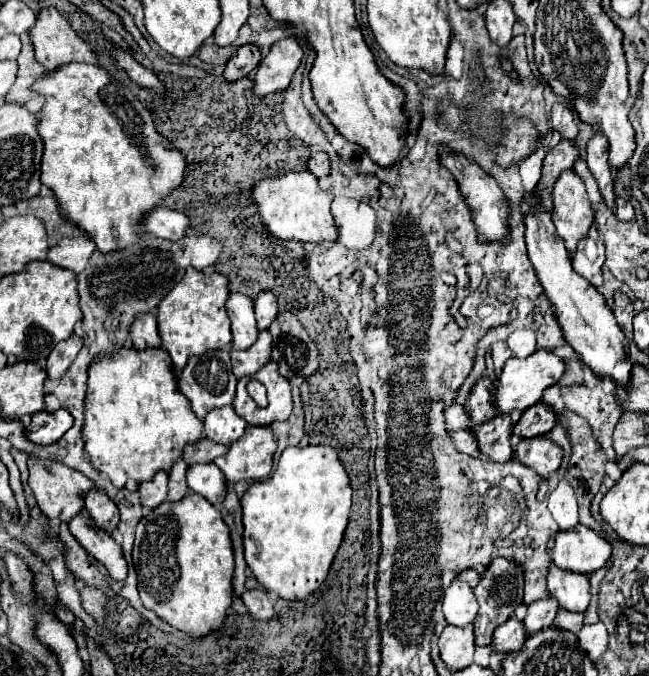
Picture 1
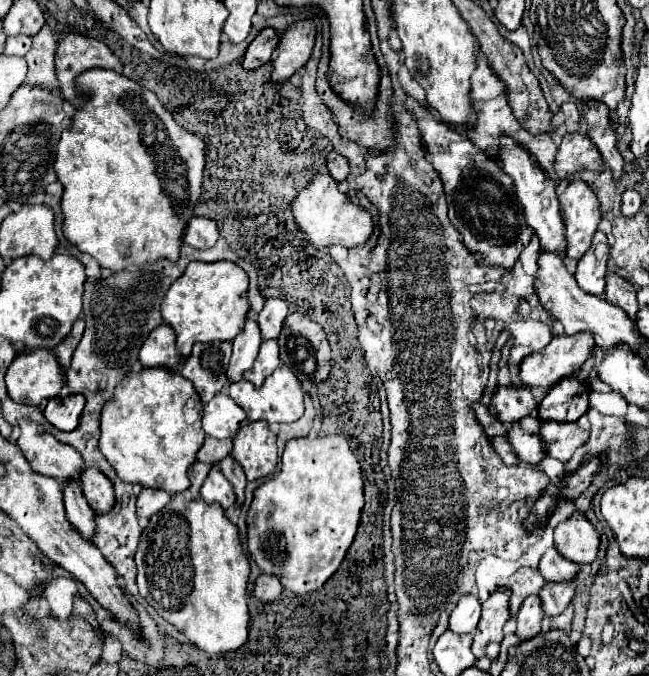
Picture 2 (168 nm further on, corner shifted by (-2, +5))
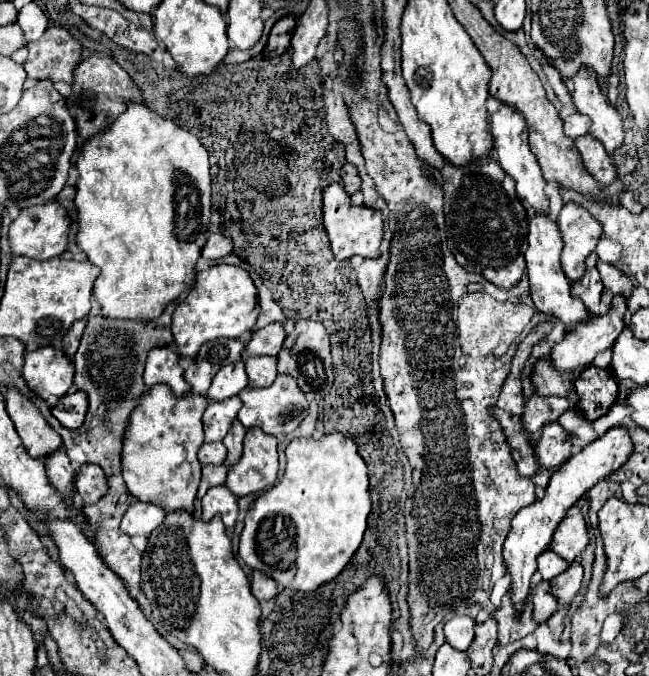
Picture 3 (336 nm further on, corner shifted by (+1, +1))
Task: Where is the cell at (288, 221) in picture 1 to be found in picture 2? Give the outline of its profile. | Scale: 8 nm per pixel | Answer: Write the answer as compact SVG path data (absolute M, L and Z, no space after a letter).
M316 174L316 178L292 202L292 212L304 236L318 250L326 250L332 244L342 244L348 248L362 246L368 242L374 230L372 214L366 212L362 206L354 204L344 192L340 192L338 182L330 174Z

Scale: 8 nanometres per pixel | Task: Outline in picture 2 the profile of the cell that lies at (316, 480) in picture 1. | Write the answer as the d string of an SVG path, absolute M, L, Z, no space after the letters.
M340 434L292 438L282 454L280 474L254 492L250 508L256 518L248 530L248 552L258 568L276 574L294 594L320 590L342 564L364 508L362 470L348 440Z

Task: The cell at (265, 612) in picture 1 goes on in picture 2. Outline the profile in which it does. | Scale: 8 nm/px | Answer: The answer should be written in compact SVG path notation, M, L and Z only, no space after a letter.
M260 574L256 578L256 588L254 588L254 596L262 602L272 602L276 600L276 596L282 592L282 584L276 576L272 574Z

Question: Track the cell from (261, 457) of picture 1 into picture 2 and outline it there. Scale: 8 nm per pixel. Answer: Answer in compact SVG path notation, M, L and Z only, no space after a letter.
M248 422L234 438L232 456L242 464L248 482L266 478L278 468L276 434L266 422Z

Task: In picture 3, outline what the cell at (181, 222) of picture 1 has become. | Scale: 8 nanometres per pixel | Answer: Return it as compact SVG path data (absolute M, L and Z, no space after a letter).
M209 234L207 242L205 242L203 250L201 250L201 256L207 258L207 260L215 260L215 258L223 258L223 256L231 254L231 250L233 250L233 244L231 244L231 240L227 236Z

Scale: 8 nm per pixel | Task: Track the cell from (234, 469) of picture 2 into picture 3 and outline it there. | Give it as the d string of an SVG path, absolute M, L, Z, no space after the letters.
M239 420L233 422L229 434L223 438L223 444L227 446L227 458L225 458L225 466L231 468L233 464L237 464L237 460L241 458L241 444L243 444L243 436L245 436L245 428L241 426Z

